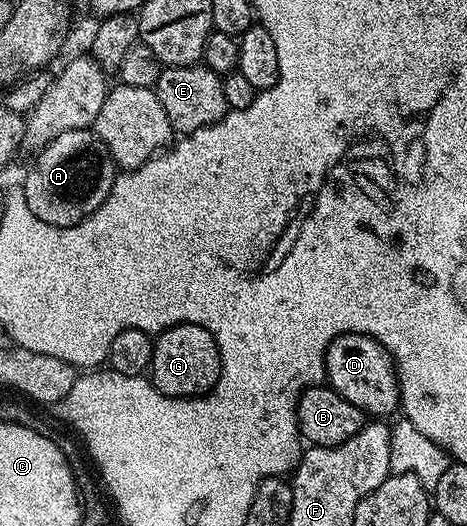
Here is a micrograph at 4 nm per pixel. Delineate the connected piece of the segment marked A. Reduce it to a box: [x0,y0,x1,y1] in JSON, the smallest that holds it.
[20,128,116,226]

